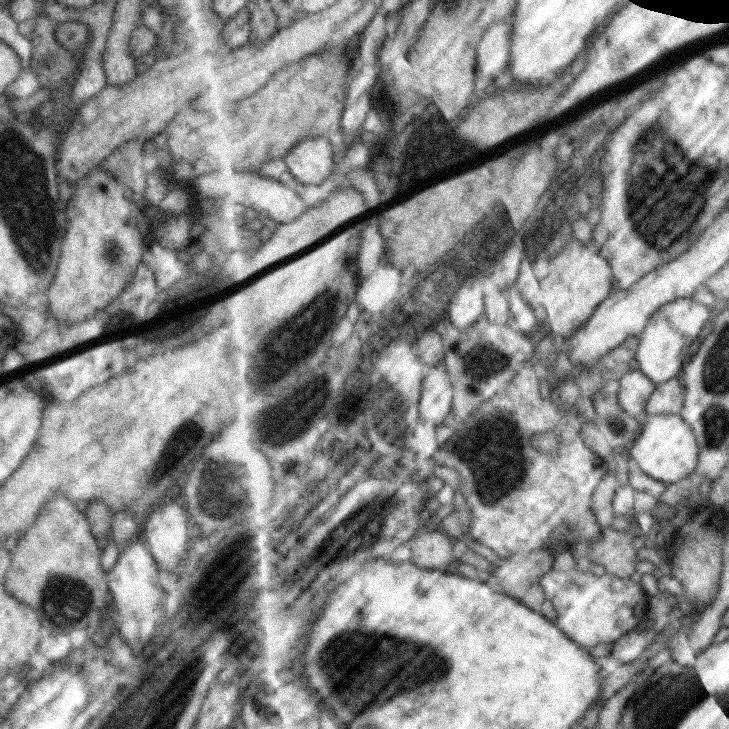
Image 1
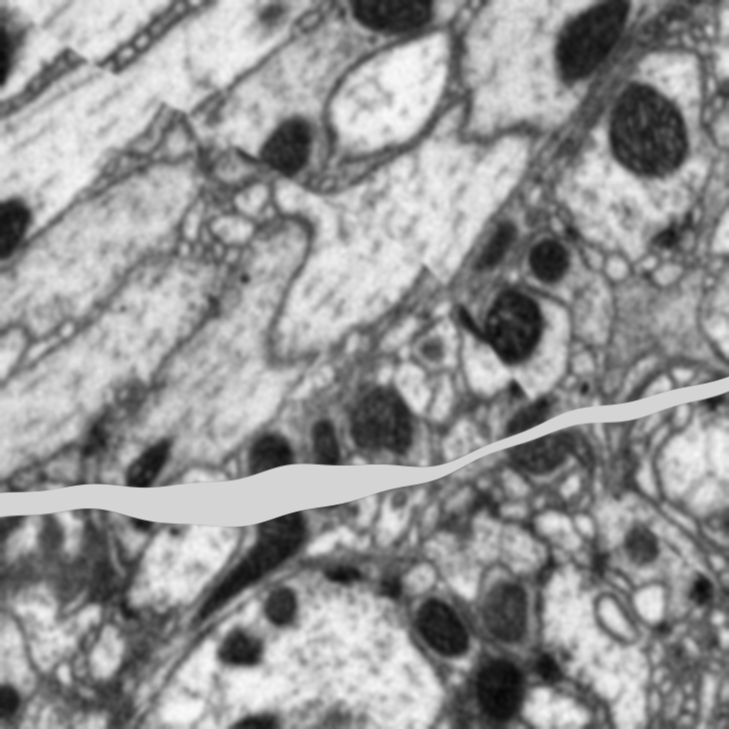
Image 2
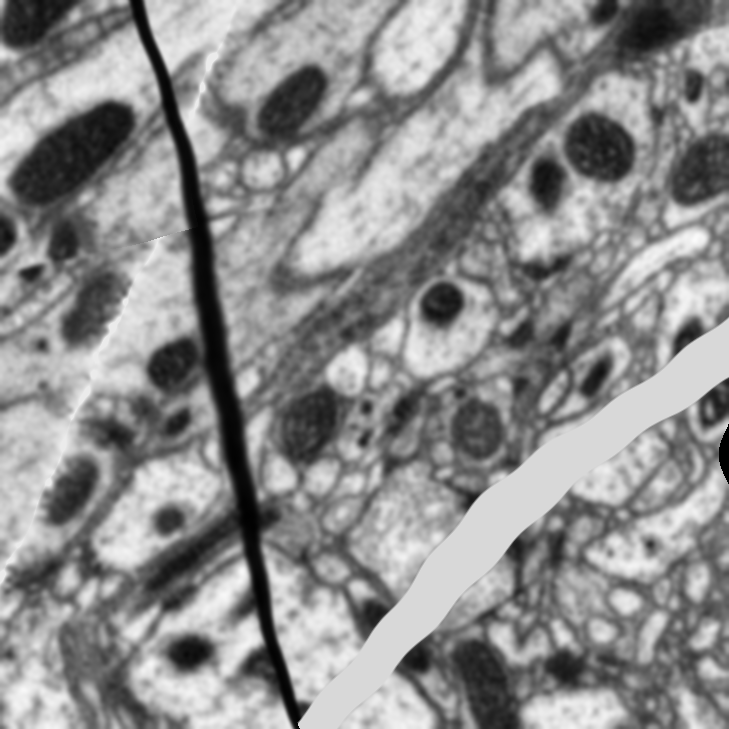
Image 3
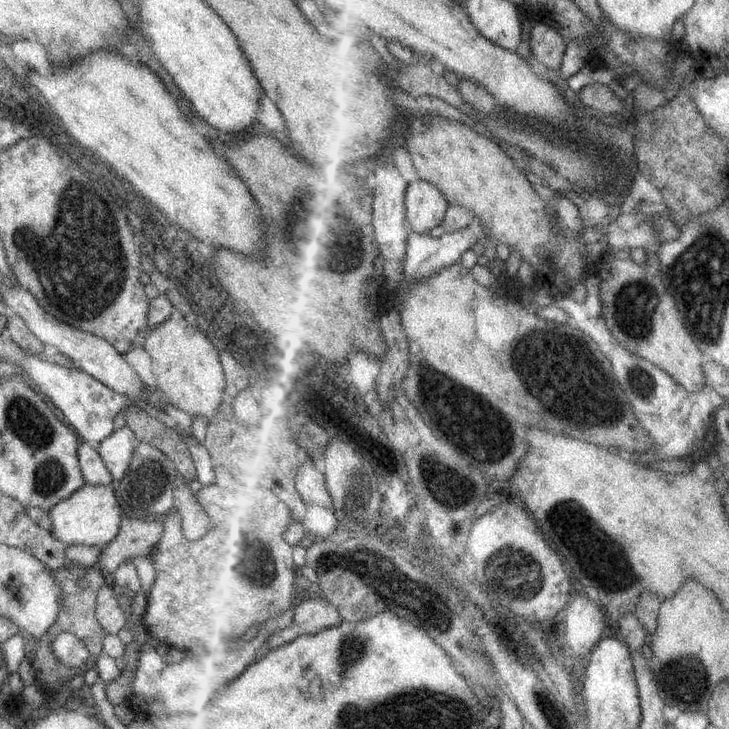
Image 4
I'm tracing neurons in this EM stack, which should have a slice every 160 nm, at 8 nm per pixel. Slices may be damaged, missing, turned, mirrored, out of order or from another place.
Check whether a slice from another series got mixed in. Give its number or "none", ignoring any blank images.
none

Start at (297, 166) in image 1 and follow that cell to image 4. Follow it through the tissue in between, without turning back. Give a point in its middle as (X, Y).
(424, 205)

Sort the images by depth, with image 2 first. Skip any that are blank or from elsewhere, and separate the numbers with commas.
2, 3, 4, 1

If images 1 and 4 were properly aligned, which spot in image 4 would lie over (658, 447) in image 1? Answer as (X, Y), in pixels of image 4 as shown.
(100, 509)

